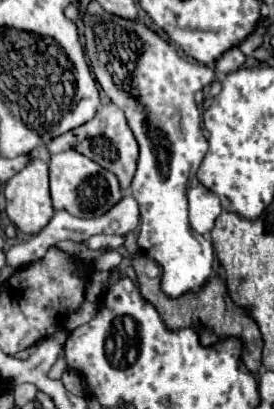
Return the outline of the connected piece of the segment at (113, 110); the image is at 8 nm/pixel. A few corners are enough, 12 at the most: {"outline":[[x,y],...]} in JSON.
{"outline":[[113,103],[81,127],[51,139],[133,181],[137,139]]}

